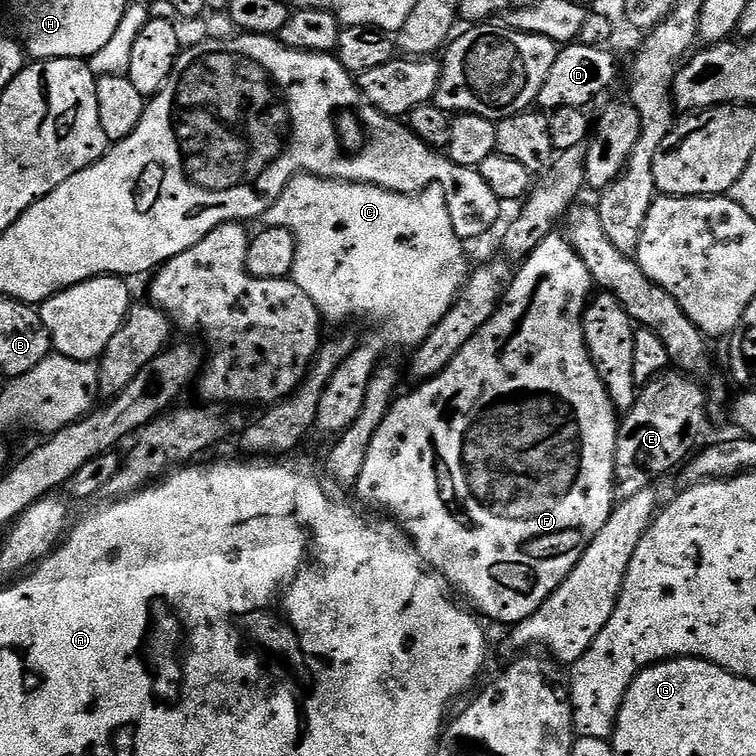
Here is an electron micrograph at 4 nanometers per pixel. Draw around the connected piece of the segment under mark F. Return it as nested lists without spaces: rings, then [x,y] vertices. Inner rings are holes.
[[[560,234],[542,240],[531,256],[524,257],[504,293],[500,307],[489,318],[488,324],[482,326],[482,330],[478,330],[474,338],[470,338],[470,342],[458,350],[458,354],[454,354],[454,362],[450,362],[450,366],[446,366],[446,370],[437,376],[417,383],[416,392],[393,400],[386,418],[382,418],[382,426],[374,430],[370,450],[366,450],[366,466],[362,466],[362,474],[354,485],[354,491],[366,503],[381,508],[384,511],[381,513],[402,526],[424,557],[424,563],[439,572],[481,617],[489,616],[507,626],[521,624],[530,618],[530,614],[537,612],[542,602],[546,602],[546,598],[552,596],[558,586],[562,586],[562,582],[578,566],[598,530],[606,526],[606,518],[610,518],[614,507],[616,439],[620,426],[616,407],[612,404],[610,394],[606,394],[606,386],[602,386],[602,378],[598,378],[598,370],[584,341],[584,309],[593,292],[590,270],[569,241],[563,235],[560,237]]]

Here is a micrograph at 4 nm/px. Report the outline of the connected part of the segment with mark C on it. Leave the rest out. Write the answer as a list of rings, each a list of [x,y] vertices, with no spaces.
[[[297,174],[262,220],[269,228],[289,228],[296,235],[296,257],[290,279],[310,294],[325,321],[333,320],[340,324],[351,316],[384,320],[377,326],[376,333],[365,344],[363,341],[354,349],[342,366],[338,366],[338,370],[334,370],[322,394],[322,402],[318,402],[316,428],[339,433],[349,428],[354,418],[358,418],[372,371],[381,363],[380,352],[387,348],[415,349],[452,309],[452,303],[470,275],[470,267],[464,261],[465,245],[455,233],[446,194],[440,186],[423,188],[414,193],[387,192],[373,184],[324,180],[321,176]]]

